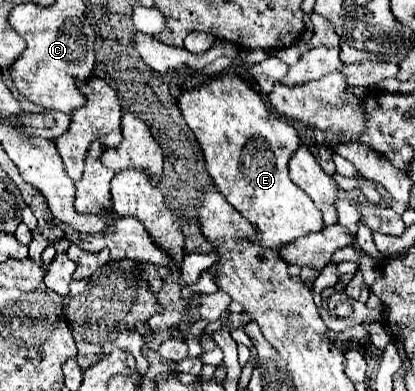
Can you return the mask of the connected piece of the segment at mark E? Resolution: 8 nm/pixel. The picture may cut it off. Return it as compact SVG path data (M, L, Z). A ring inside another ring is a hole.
M222 74L216 80L192 88L178 98L180 112L196 136L208 174L218 192L254 226L260 244L278 248L324 228L322 214L314 202L288 176L288 160L298 148L296 128L274 116L262 96L236 74Z

